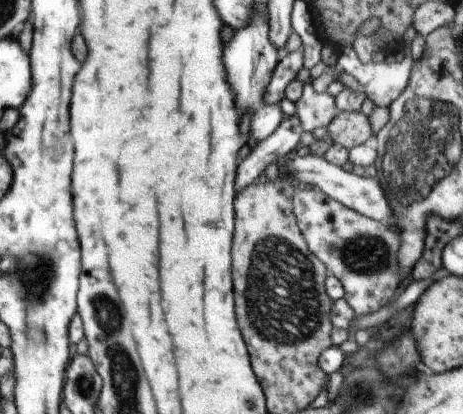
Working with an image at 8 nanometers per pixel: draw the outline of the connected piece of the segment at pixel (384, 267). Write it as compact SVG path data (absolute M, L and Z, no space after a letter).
M297 189L293 197L297 226L311 253L325 264L329 274L343 284L344 299L356 316L373 314L392 302L401 280L397 252L401 232L355 212L319 189Z

